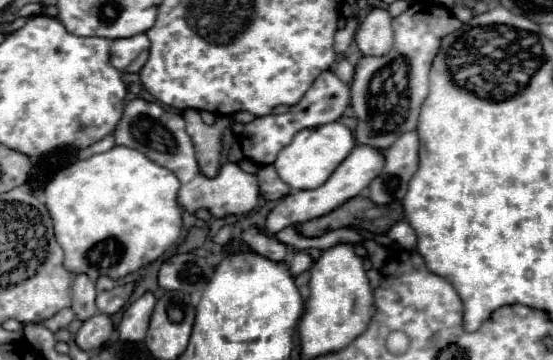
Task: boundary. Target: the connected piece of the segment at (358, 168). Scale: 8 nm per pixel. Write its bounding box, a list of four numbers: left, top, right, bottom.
[265,145,385,233]

